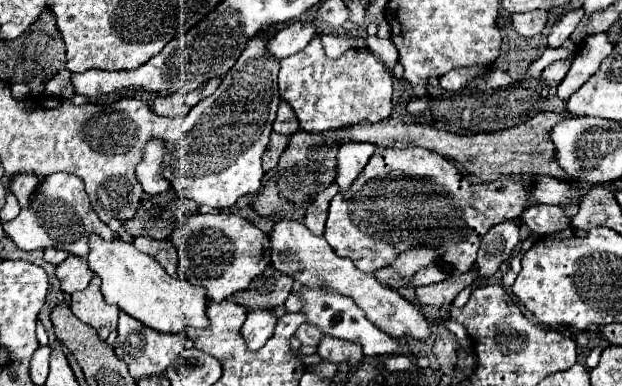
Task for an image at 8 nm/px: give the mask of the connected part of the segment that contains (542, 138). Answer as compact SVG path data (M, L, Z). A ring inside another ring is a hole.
M542 112L508 130L458 136L428 124L404 124L396 118L388 118L378 124L362 122L358 126L350 126L350 130L344 130L344 132L354 142L370 142L380 148L420 146L430 152L442 154L448 160L460 162L468 174L478 176L482 182L494 182L502 176L518 176L518 174L546 174L546 176L562 178L562 170L558 170L558 164L554 162L554 144L550 142L550 126L554 126L554 122L560 122L560 120L562 120L560 114Z

